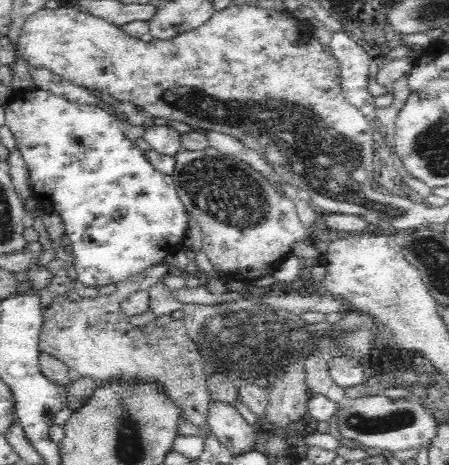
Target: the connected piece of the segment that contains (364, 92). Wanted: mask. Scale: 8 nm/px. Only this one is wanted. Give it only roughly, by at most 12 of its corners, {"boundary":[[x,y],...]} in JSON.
{"boundary":[[345,31],[331,49],[341,88],[353,107],[374,103],[367,89],[371,58]]}

